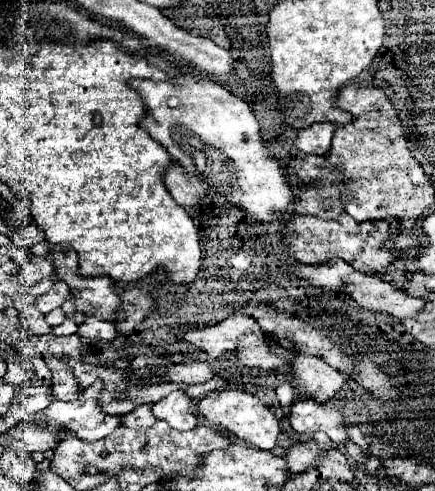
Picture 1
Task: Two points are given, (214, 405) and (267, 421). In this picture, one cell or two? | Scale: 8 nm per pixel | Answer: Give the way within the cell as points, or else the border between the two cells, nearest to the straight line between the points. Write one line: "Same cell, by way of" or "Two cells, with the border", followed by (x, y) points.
Same cell, by way of (217, 414)

